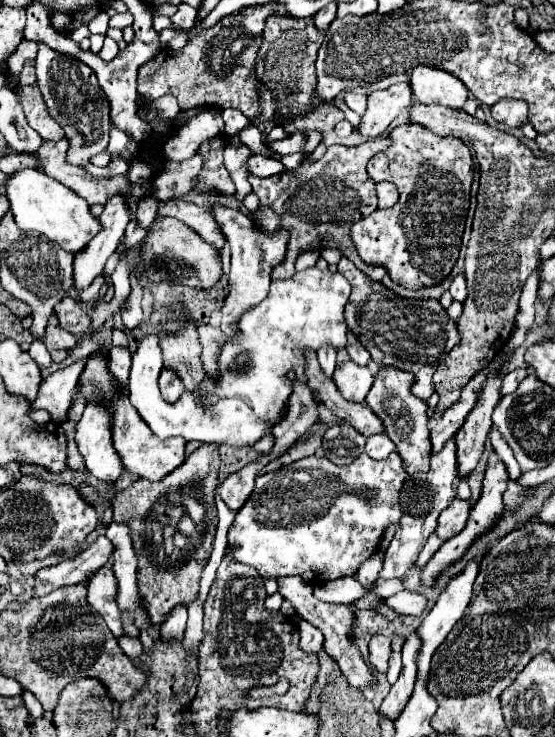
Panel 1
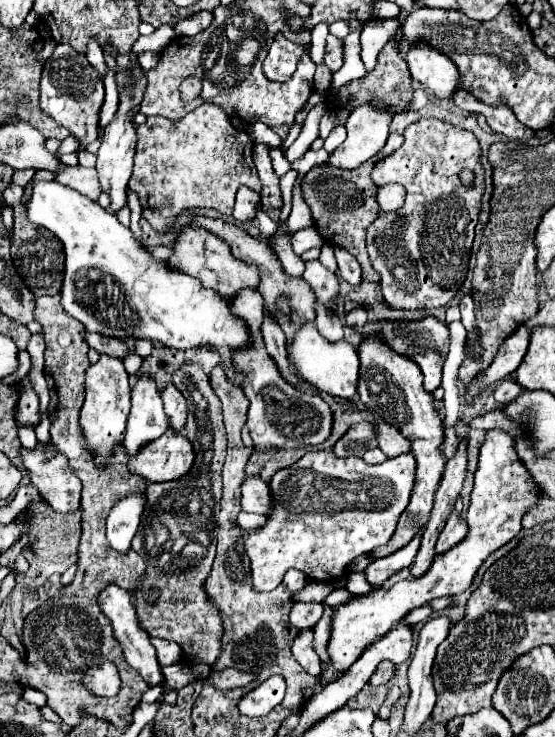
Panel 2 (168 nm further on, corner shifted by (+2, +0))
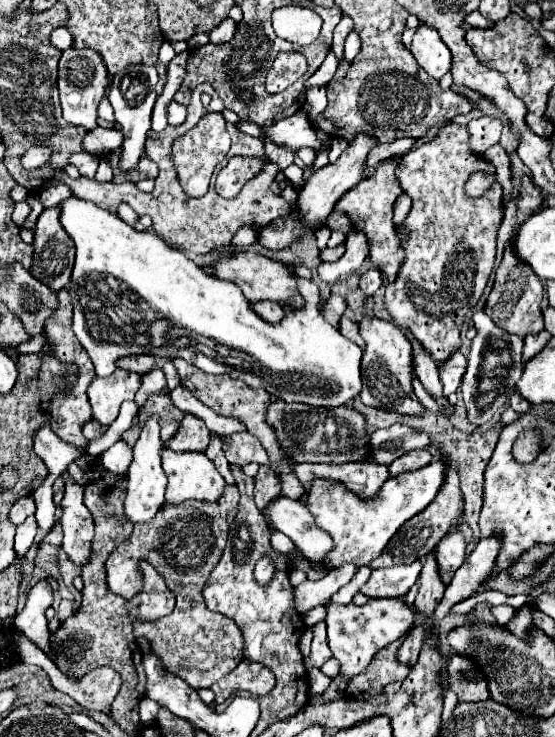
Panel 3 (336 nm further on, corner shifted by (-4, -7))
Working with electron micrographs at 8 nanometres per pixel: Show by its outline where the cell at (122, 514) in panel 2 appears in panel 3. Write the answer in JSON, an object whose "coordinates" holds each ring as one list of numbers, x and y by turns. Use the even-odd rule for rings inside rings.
{"coordinates":[[151,417,147,421,147,425,141,431,139,441,133,447,133,463,127,471,127,497,125,497,125,515,127,521,131,523,143,523,147,519,153,519,155,513,163,507,165,499,165,485,167,485,167,475,161,467,161,449,163,449,163,441,159,437,159,423,155,417]]}

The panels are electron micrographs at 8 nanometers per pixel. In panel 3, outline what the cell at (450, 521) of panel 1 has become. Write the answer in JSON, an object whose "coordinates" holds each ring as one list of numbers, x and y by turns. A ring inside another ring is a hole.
{"coordinates":[[453,529,449,535,445,535,437,547,435,547,435,559,437,559,437,567,439,567,439,575,443,585,449,585,453,573,463,565,463,555,465,555,465,539,463,535]]}

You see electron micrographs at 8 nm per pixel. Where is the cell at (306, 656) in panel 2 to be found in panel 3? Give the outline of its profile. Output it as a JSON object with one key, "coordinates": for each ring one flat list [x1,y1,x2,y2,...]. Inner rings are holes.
{"coordinates":[[311,669,307,673,307,677,309,677,309,703,311,703,311,699,315,695,323,695,323,691,327,691,331,679,327,675,323,675,319,669]]}

